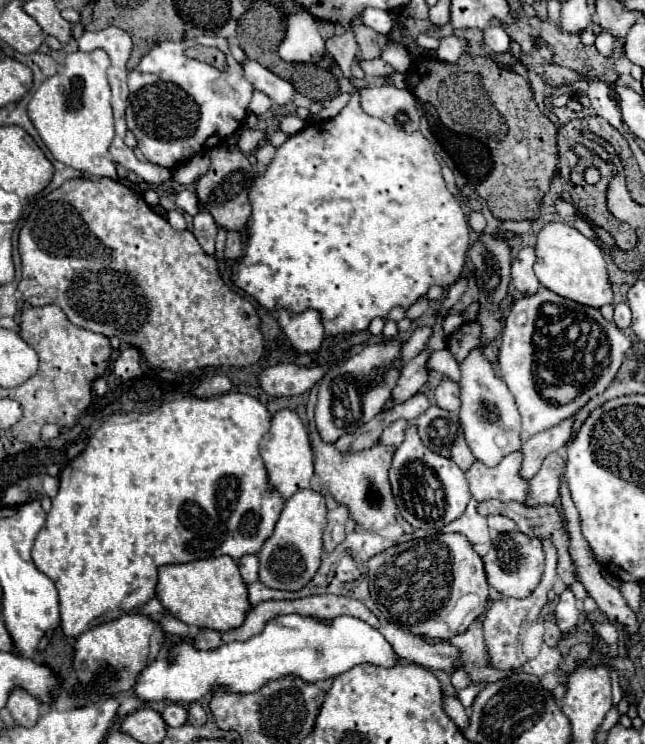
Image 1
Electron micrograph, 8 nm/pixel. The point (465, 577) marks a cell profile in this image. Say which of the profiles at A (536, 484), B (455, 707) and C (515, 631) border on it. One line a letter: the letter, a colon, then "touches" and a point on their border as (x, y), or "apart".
A: apart
B: apart
C: touches (484, 611)

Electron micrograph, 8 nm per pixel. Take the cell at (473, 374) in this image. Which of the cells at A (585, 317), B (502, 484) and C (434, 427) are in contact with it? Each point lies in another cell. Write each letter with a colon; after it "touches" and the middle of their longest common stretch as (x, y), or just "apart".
A: touches (514, 402)
B: touches (499, 462)
C: touches (465, 438)

